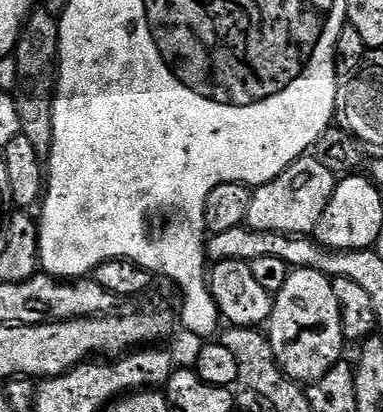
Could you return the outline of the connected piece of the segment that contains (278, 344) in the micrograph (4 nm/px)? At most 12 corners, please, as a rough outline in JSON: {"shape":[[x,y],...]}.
{"shape":[[293,269],[268,343],[284,375],[317,382],[345,357],[332,283]]}

